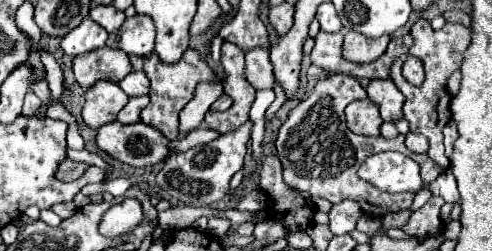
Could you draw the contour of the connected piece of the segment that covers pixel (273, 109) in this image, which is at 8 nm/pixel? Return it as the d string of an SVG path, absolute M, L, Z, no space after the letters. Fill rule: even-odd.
M274 85L274 92L276 95L276 98L274 99L273 103L269 106L265 113L265 122L271 120L274 118L277 111L284 105L284 95L282 95L282 89L278 87L278 85Z

